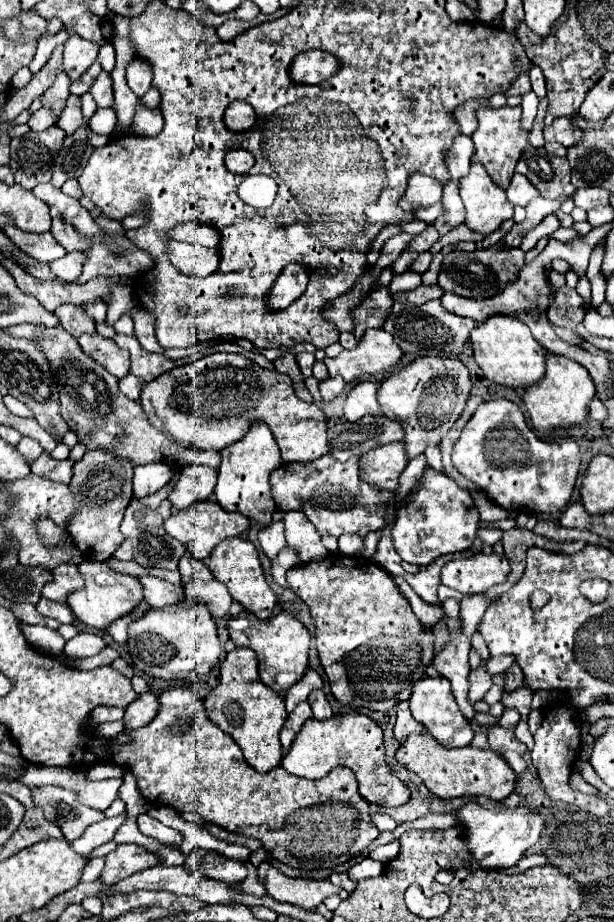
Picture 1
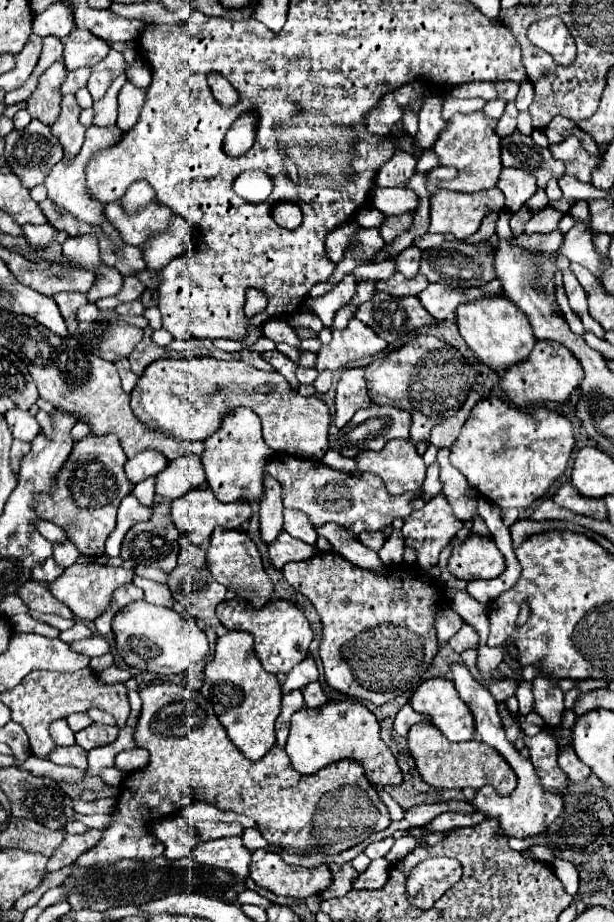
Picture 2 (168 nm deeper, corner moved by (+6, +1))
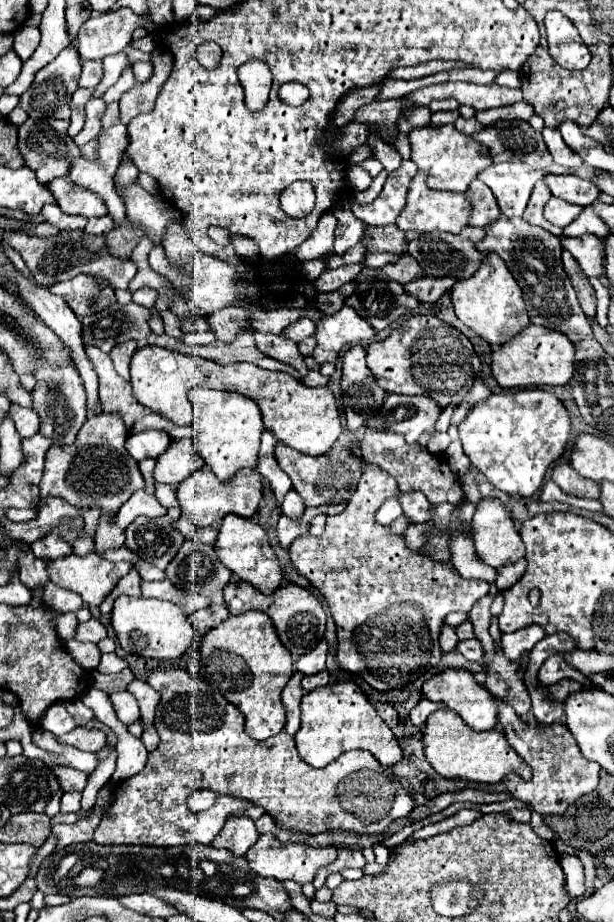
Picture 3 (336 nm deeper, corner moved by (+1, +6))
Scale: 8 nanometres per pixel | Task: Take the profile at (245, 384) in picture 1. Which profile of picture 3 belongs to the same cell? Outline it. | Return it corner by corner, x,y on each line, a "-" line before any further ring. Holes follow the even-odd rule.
147,346
137,350
131,360
131,386
139,404
169,418
177,426
195,424
193,406
187,398
187,390
191,388
213,388
247,394
261,408
265,428
271,430
279,442
311,456
327,454
343,432
337,400
329,388
307,388
301,380
295,380
285,372
263,370
251,362
219,366
205,358
183,356
181,352

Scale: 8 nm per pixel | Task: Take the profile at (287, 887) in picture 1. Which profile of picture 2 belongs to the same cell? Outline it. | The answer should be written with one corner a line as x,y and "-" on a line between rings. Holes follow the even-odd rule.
258,849
252,853
250,879
276,895
306,899
328,889
332,883
332,873
328,865
314,869
286,865
278,853

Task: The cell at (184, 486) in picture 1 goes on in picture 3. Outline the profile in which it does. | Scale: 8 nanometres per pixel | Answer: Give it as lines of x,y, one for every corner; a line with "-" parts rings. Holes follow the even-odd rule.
173,440
171,446
159,456
155,466
155,480
169,486
179,486
185,478
193,474
193,470
203,468
203,458
193,448
193,440

